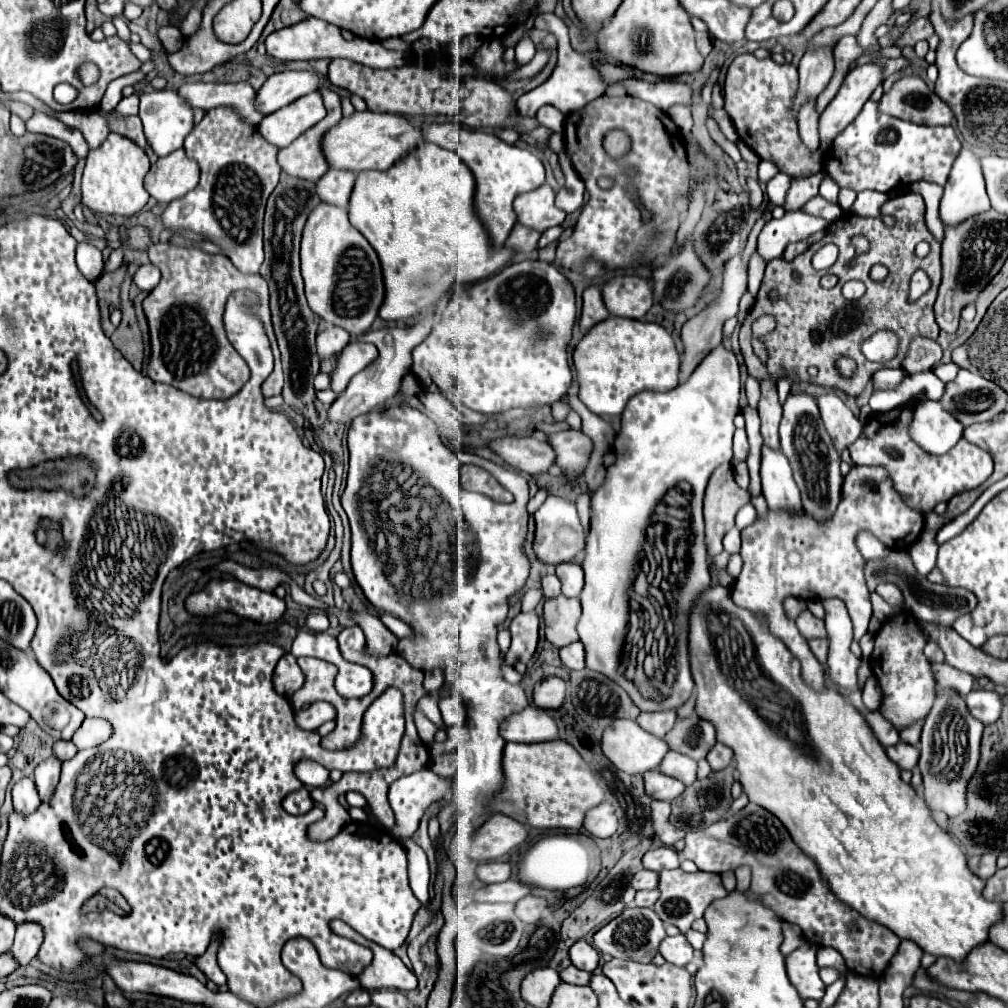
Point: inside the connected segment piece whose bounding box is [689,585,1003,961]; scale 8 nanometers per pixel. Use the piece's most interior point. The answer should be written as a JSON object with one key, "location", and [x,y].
{"location":[809,757]}

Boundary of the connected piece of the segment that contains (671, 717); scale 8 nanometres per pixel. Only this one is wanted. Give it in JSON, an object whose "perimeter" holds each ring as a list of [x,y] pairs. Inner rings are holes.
{"perimeter":[[[657,711],[657,713],[639,713],[637,723],[647,731],[653,733],[655,737],[663,739],[669,729],[675,725],[677,713],[675,711]]]}

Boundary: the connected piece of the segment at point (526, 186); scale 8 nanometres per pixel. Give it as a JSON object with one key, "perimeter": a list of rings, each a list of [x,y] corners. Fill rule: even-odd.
{"perimeter":[[[471,129],[461,131],[461,145],[457,153],[475,177],[475,213],[479,219],[483,219],[491,245],[501,247],[517,221],[513,215],[513,199],[545,183],[543,163],[527,149],[509,145],[493,133]]]}

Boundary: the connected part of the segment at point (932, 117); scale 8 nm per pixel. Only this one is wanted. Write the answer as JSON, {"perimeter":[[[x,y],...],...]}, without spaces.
{"perimeter":[[[901,77],[879,99],[879,113],[919,125],[949,125],[953,111],[945,105],[921,77]]]}

